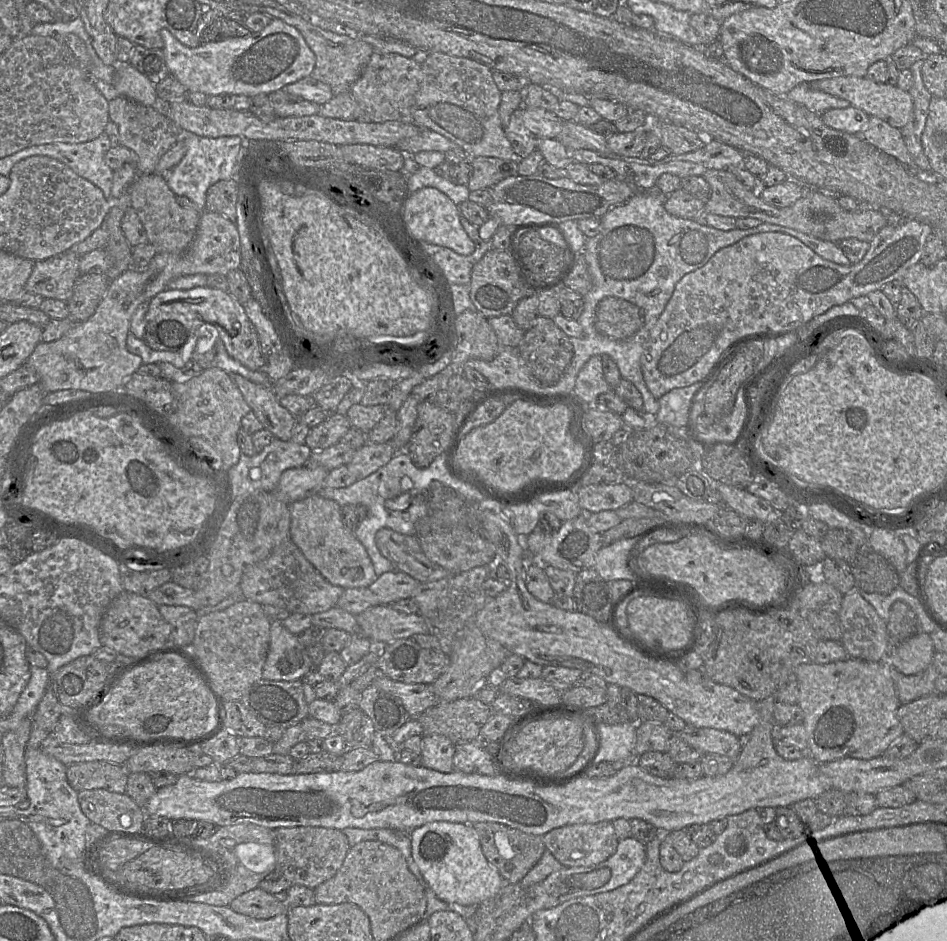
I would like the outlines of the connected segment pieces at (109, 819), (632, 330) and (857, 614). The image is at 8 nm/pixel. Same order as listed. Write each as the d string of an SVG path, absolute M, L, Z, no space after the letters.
M105 789L79 791L77 799L82 813L93 823L109 830L141 833L146 813L127 794Z
M605 297L597 305L595 328L611 339L627 339L634 335L643 323L643 309L622 298Z
M854 588L844 595L838 616L842 624L841 644L850 658L868 662L884 662L887 659L889 644L886 622L878 616L875 609L861 596L859 590Z

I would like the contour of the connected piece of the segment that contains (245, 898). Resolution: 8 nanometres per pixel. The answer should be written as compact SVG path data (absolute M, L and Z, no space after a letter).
M257 887L235 898L229 907L236 913L255 919L269 919L287 913L288 907L273 894Z

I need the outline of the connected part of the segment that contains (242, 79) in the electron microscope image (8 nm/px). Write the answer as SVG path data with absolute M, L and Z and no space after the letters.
M272 18L261 31L243 37L200 43L190 48L179 42L168 30L162 29L162 48L170 75L173 75L188 92L210 95L267 94L311 75L316 56L304 37L295 27L281 19Z

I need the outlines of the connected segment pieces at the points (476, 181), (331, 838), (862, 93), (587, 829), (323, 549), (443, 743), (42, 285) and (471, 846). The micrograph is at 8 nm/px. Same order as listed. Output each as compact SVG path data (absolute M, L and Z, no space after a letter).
M479 156L470 157L470 163L473 171L467 184L469 191L492 188L508 177L519 175L519 163L510 159Z
M291 827L275 829L274 871L281 873L292 885L310 889L331 879L341 868L351 846L347 836L338 829L324 827Z
M841 76L827 78L810 83L811 87L832 96L847 100L851 106L861 109L869 116L875 116L892 127L901 129L913 119L913 99L908 91L889 83L877 83L866 77Z
M612 822L573 824L555 828L542 836L545 848L566 868L588 867L607 860L618 846Z
M315 494L289 506L291 540L328 582L344 589L368 587L375 582L378 576L372 561L354 531L344 524L342 507L337 502Z
M439 734L423 737L422 766L441 773L455 771L453 764L456 745Z
M64 252L34 262L25 291L67 302L73 295L75 281L81 275L79 257L73 252Z
M434 821L409 832L412 857L437 897L463 906L481 905L496 900L505 881L483 854L472 825Z

